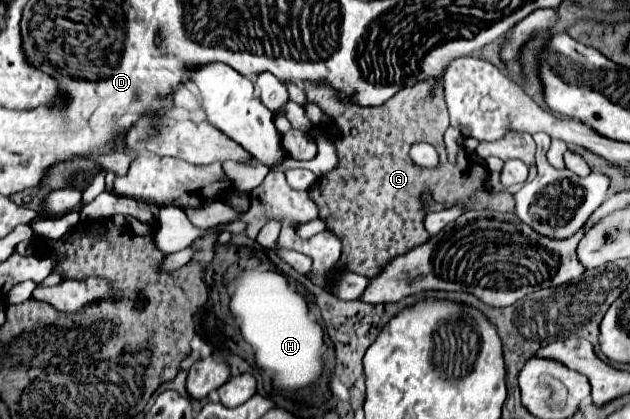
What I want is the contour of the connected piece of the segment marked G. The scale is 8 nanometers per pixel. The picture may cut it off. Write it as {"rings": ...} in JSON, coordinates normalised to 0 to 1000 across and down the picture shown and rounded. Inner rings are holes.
{"rings":[[[683,196],[641,210],[600,258],[543,248],[533,239],[530,215],[517,210],[517,200],[486,205],[486,229],[527,282],[527,296],[505,301],[505,315],[514,315],[524,329],[540,377],[530,411],[495,439],[492,473],[502,482],[508,520],[521,535],[521,549],[543,573],[543,621],[552,625],[559,649],[594,663],[622,616],[644,606],[683,568],[673,563],[670,463],[676,453],[683,458],[686,477],[702,482],[711,496],[743,482],[746,496],[778,496],[794,506],[816,501],[813,463],[784,463],[765,453],[775,406],[756,368],[730,358],[724,396],[708,382],[702,325],[711,305],[711,263],[702,220],[689,220]],[[530,305],[537,305],[543,320],[524,320]],[[559,305],[568,310],[565,325],[556,320]],[[660,339],[679,339],[692,353],[698,377],[692,401],[670,401],[651,382],[648,363]]]}

